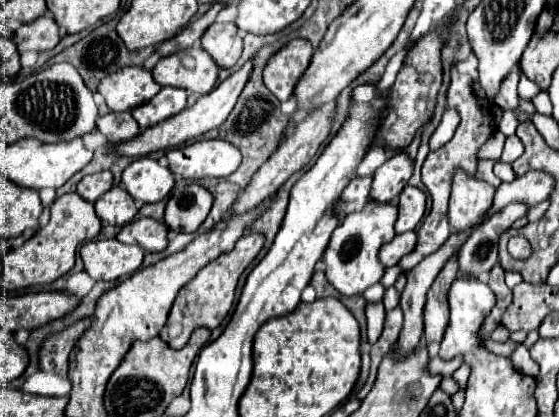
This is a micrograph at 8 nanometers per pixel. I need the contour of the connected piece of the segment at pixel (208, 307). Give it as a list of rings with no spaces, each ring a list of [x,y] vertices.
[[[247,233],[243,235],[237,243],[235,249],[229,253],[219,255],[217,259],[213,259],[211,263],[207,263],[193,281],[189,281],[177,295],[167,323],[161,329],[161,339],[167,341],[173,349],[181,349],[187,345],[191,333],[195,327],[207,327],[207,329],[215,329],[231,311],[233,301],[235,301],[235,289],[237,289],[237,281],[241,277],[241,273],[247,269],[247,265],[257,257],[257,253],[261,251],[265,243],[265,235],[261,233]]]

